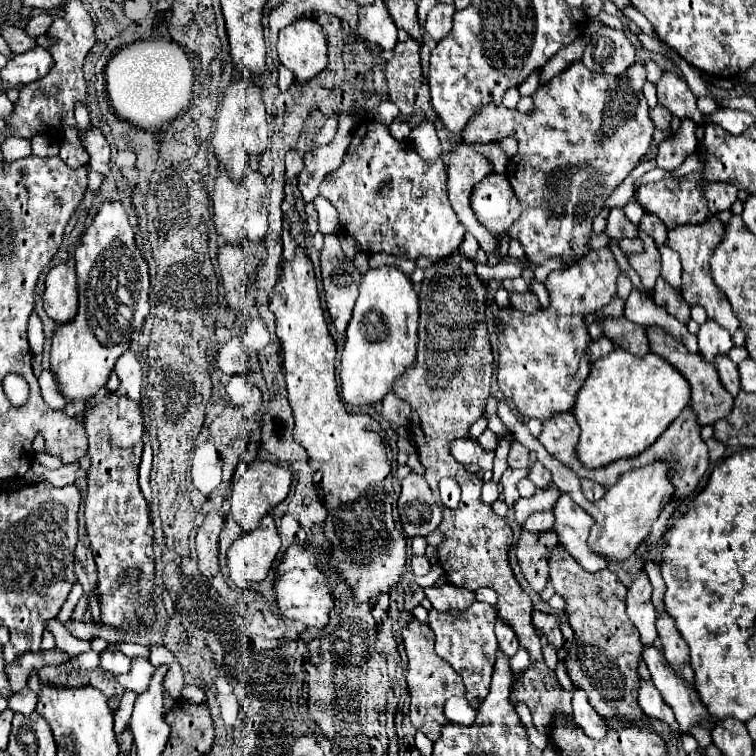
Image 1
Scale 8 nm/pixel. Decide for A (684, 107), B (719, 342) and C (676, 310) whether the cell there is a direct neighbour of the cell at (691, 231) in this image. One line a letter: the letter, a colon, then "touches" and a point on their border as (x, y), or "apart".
A: apart
B: touches (720, 324)
C: touches (684, 299)

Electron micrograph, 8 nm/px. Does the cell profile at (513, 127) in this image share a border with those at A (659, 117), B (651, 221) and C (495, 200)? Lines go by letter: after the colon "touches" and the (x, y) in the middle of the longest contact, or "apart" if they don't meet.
A: touches (651, 118)
B: apart
C: touches (516, 198)

